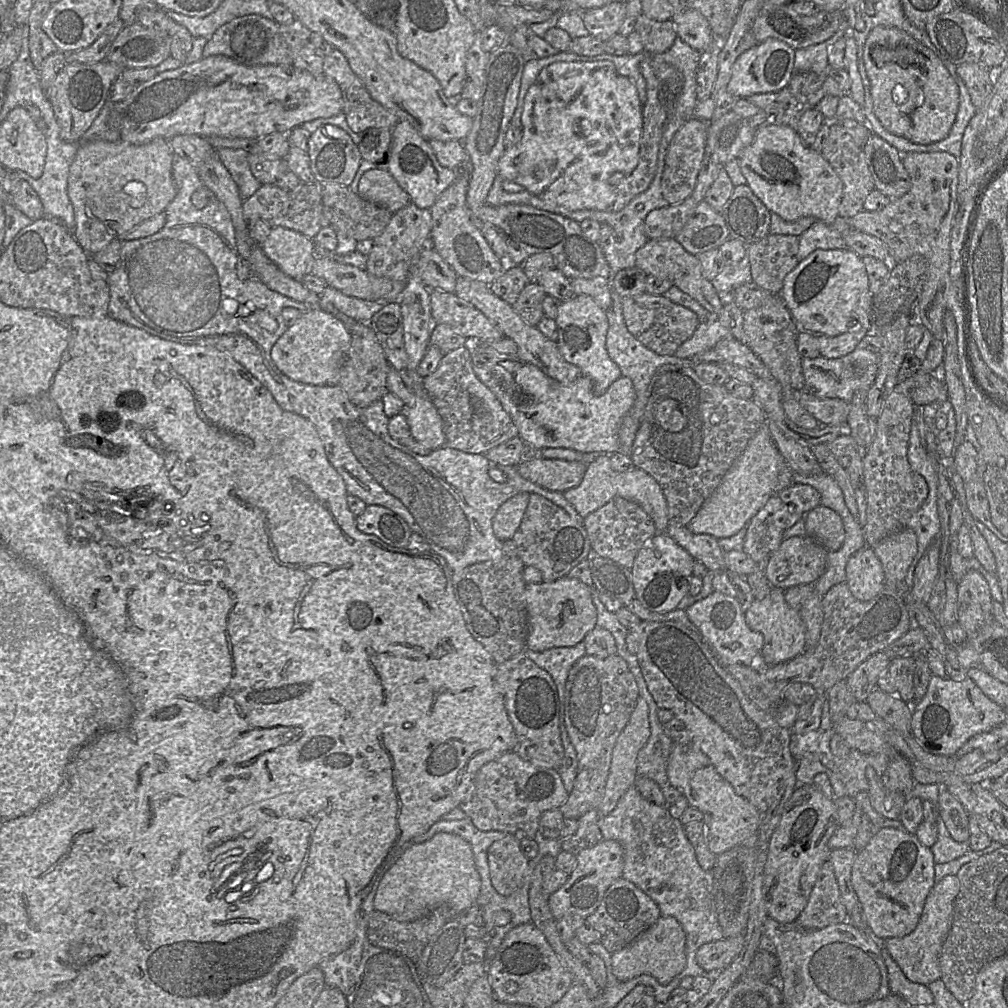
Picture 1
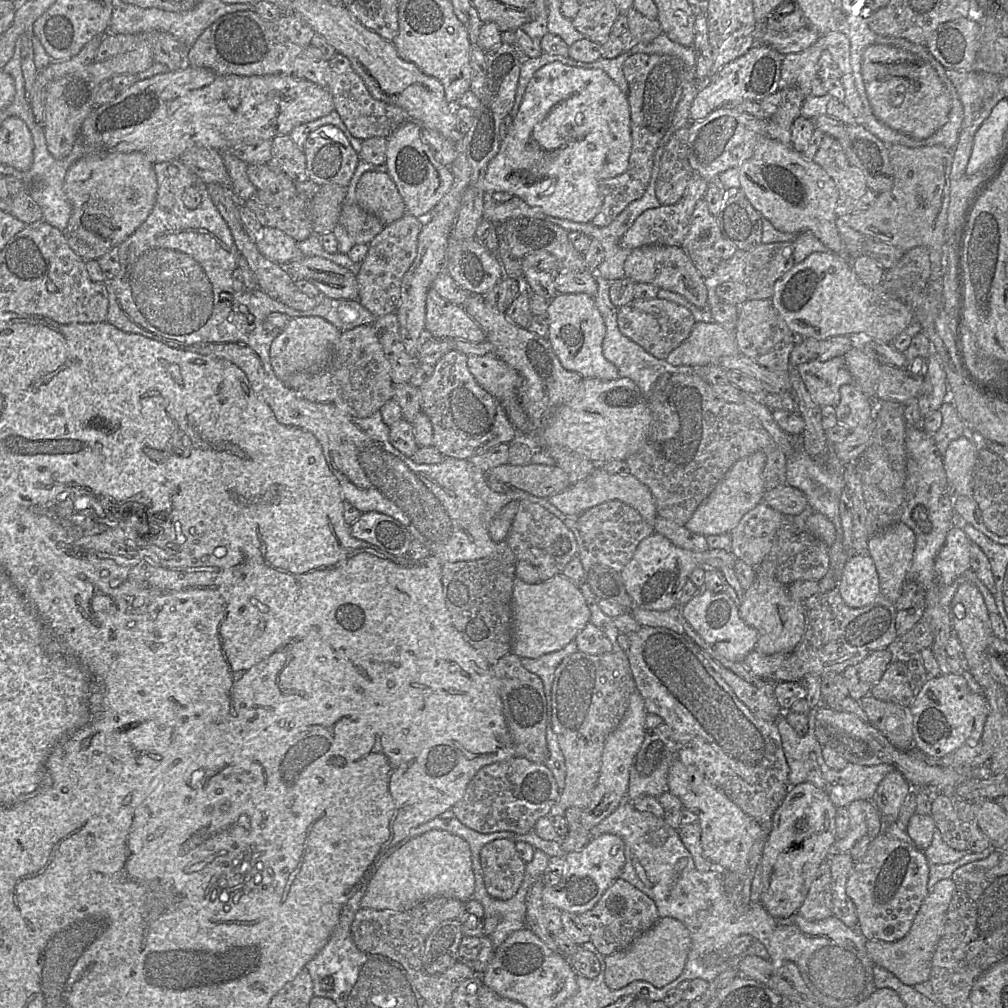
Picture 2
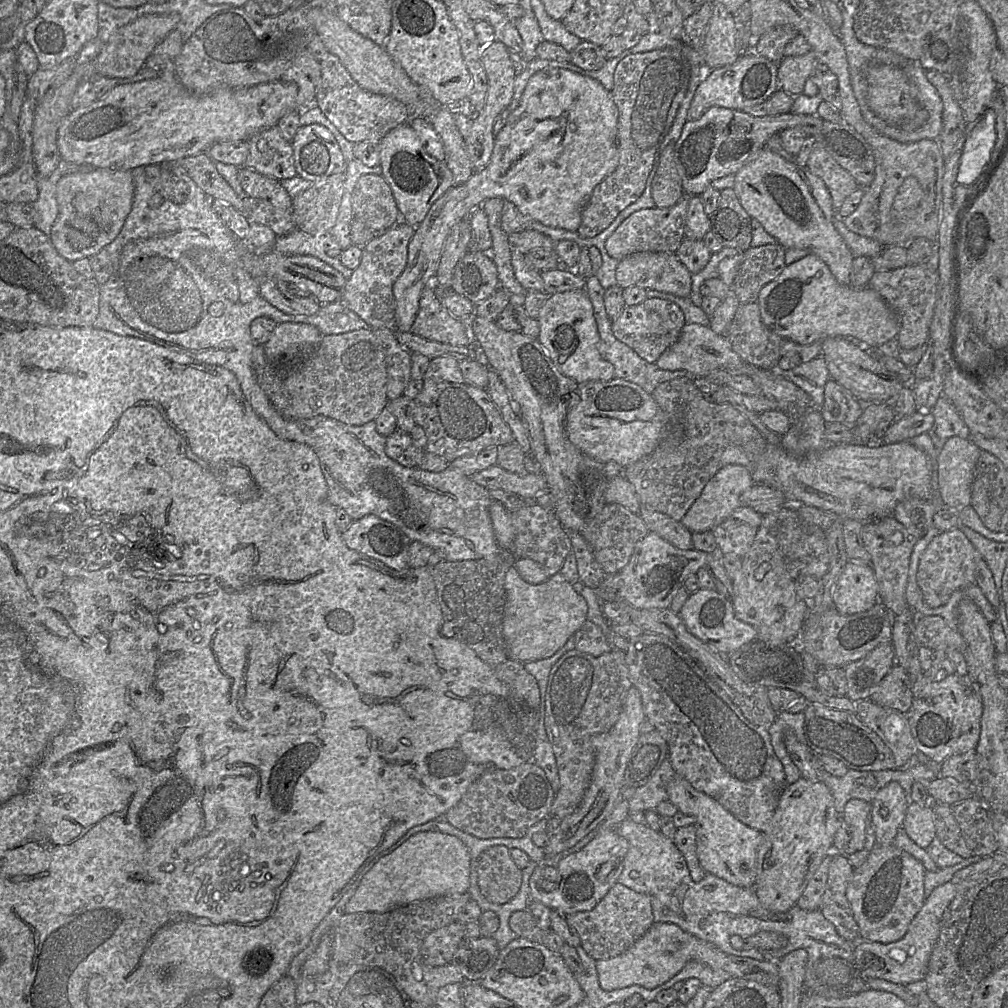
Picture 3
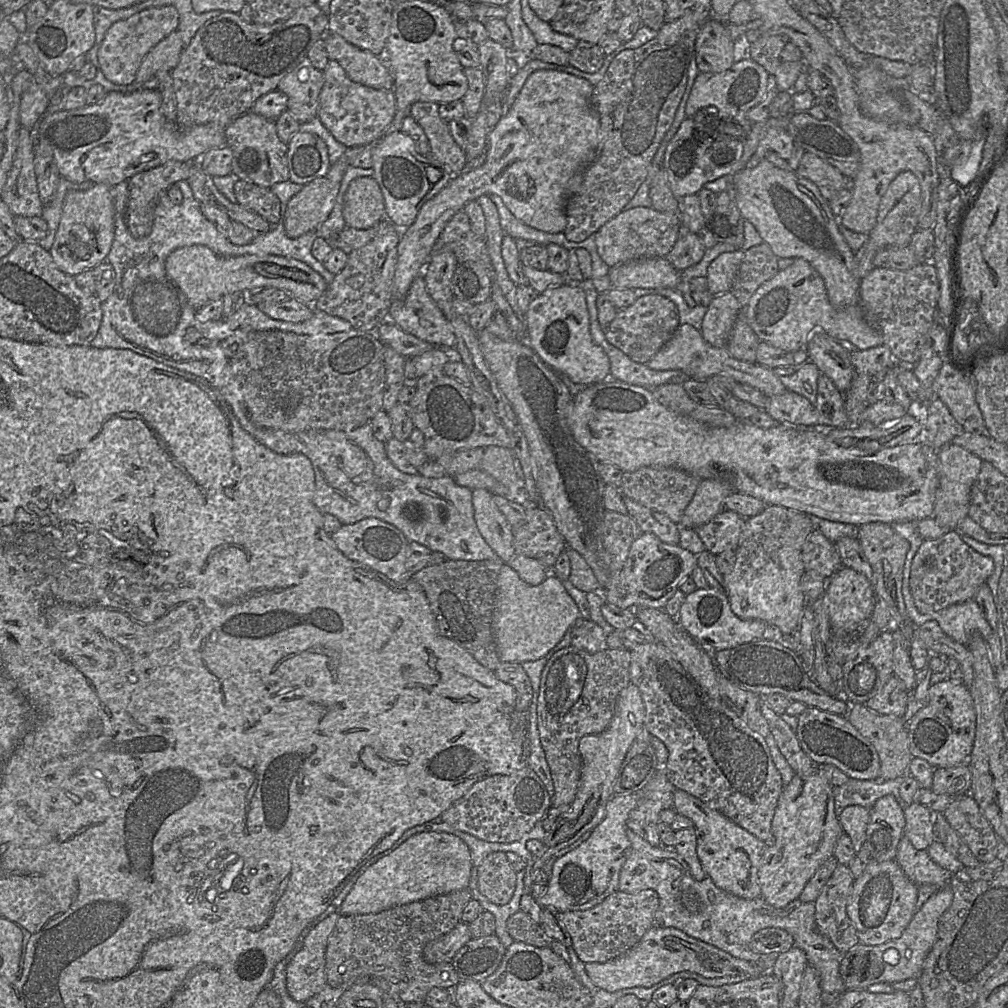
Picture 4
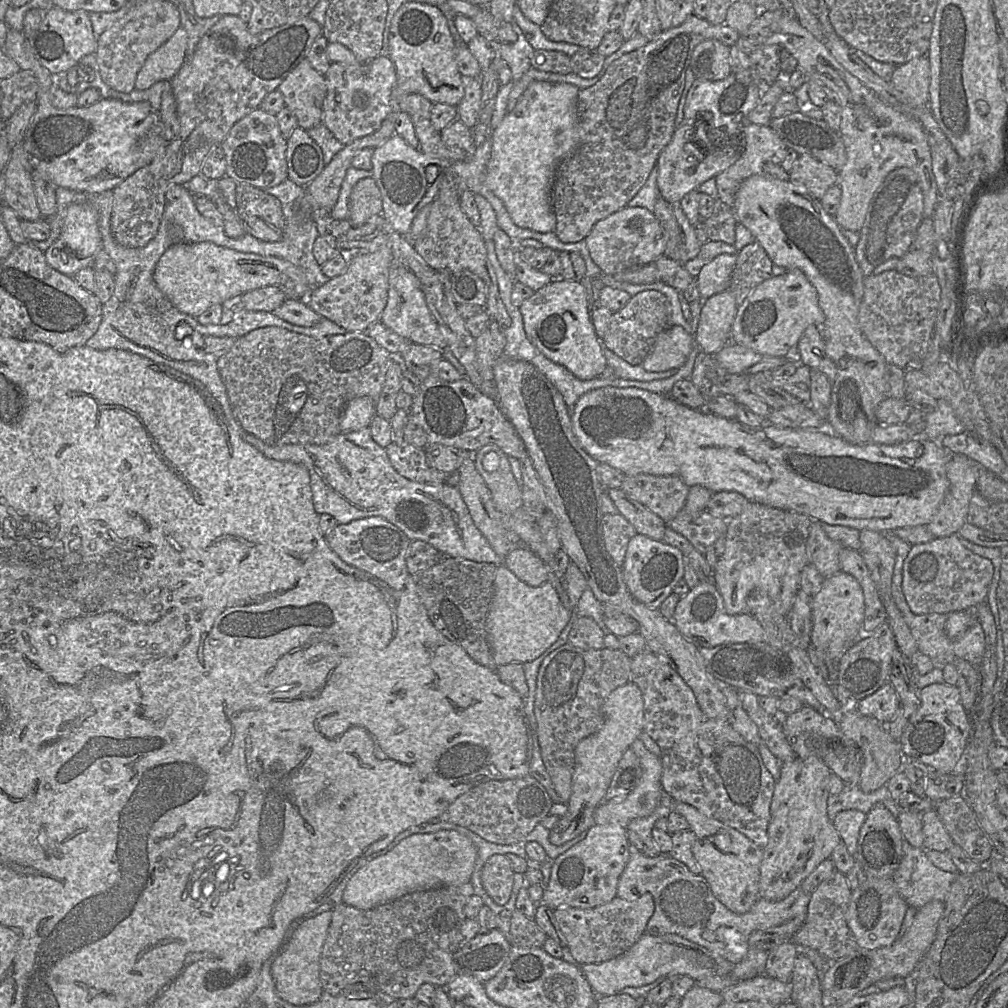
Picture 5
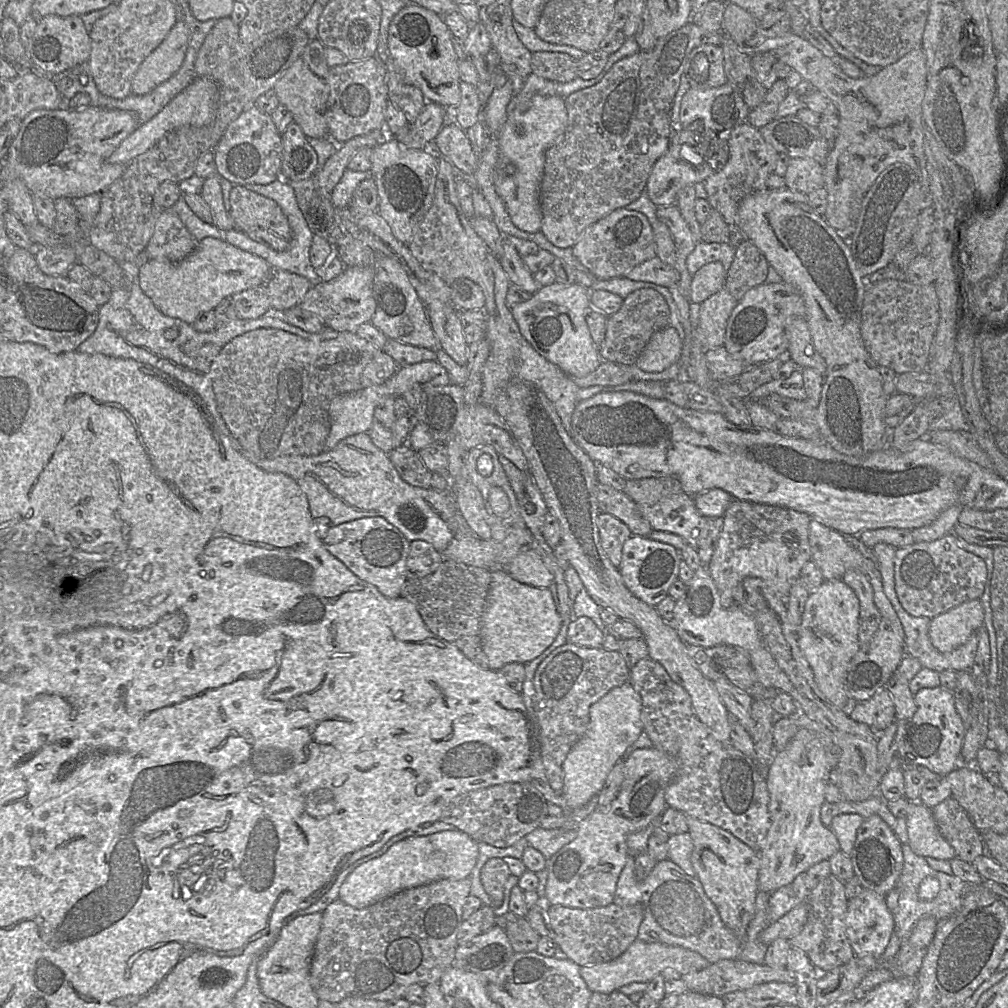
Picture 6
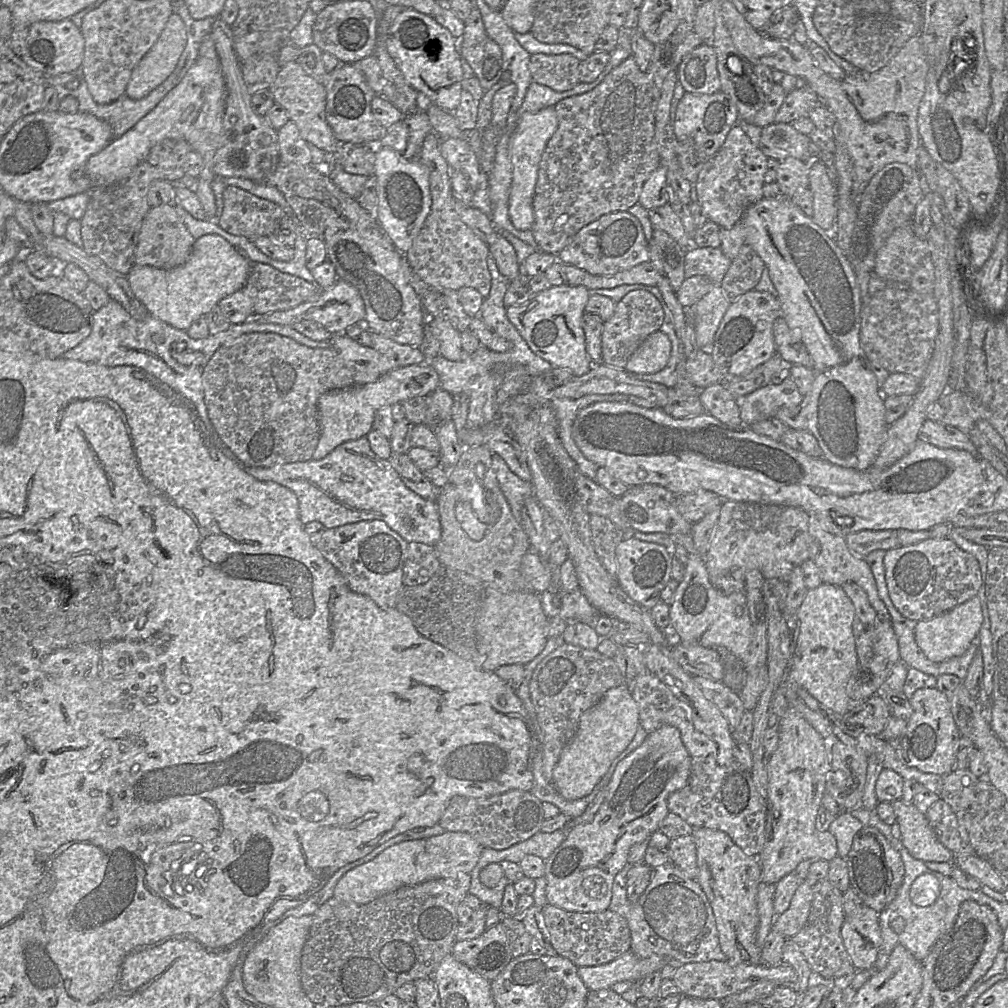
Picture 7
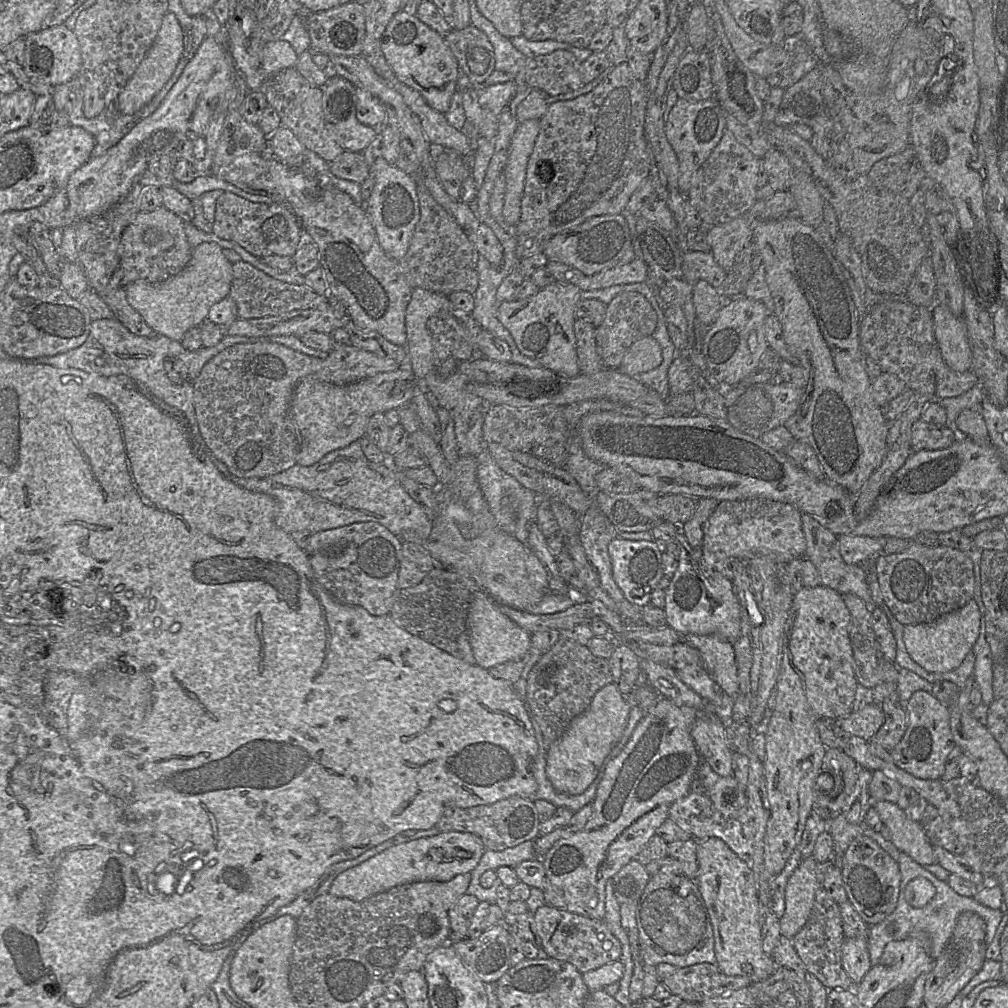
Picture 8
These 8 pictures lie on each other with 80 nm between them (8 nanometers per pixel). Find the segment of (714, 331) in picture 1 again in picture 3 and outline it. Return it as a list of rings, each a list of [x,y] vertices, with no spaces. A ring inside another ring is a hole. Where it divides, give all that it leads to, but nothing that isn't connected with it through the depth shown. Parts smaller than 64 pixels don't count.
[[[685,324],[677,341],[668,347],[655,364],[663,370],[686,370],[693,377],[706,377],[715,369],[738,374],[745,362],[731,347],[726,334],[716,334],[710,327],[700,324]]]

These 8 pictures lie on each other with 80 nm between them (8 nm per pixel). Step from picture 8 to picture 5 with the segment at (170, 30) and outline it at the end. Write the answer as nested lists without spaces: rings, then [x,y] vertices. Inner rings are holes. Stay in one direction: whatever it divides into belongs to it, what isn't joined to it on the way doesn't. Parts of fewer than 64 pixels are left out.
[[[180,26],[161,46],[153,51],[139,70],[135,88],[146,90],[161,80],[171,80],[186,60],[187,32]]]

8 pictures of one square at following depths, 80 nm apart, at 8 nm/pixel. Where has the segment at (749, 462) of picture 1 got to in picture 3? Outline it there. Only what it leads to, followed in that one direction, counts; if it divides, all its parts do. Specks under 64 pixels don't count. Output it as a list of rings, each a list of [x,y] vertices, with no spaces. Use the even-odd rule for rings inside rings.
[[[731,464],[721,468],[705,485],[700,496],[681,519],[681,523],[692,533],[712,531],[734,510],[741,507],[741,494],[753,484],[751,470],[748,467]]]

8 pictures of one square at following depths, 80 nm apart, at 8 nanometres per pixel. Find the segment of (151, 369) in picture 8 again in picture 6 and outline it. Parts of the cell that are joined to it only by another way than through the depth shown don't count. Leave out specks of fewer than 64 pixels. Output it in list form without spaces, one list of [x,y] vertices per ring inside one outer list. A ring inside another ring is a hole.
[[[142,251],[135,261],[119,263],[124,273],[125,285],[122,288],[112,290],[108,302],[99,308],[99,322],[96,330],[76,350],[87,354],[99,353],[113,358],[133,359],[160,370],[174,380],[188,386],[189,393],[193,391],[198,395],[214,415],[218,428],[228,436],[230,433],[218,411],[209,376],[211,362],[203,358],[193,358],[187,355],[182,350],[182,346],[187,341],[195,341],[198,345],[214,344],[224,346],[239,335],[261,328],[283,330],[310,341],[329,340],[336,338],[339,334],[339,332],[327,326],[317,333],[302,330],[287,323],[280,317],[284,311],[272,311],[256,319],[235,318],[224,327],[215,328],[209,332],[198,332],[193,328],[192,324],[164,315],[143,292],[139,283],[139,271],[147,261],[147,255]]]

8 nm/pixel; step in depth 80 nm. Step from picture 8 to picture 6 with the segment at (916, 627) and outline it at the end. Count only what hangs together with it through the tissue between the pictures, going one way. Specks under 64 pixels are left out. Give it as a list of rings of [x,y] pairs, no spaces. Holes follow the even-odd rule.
[[[979,599],[964,602],[931,619],[929,638],[940,652],[951,652],[983,627],[984,613]]]

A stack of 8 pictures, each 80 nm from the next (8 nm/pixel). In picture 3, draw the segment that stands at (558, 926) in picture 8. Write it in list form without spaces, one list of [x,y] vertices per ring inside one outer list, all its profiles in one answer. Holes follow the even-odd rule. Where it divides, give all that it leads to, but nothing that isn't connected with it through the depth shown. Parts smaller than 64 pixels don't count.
[[[618,881],[593,909],[568,914],[566,921],[579,935],[580,946],[595,960],[609,959],[623,953],[655,923],[650,897]]]

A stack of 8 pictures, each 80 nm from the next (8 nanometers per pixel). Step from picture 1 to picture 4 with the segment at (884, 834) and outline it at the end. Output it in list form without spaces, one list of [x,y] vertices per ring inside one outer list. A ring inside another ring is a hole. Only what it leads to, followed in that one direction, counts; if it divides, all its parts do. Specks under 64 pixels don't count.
[[[896,860],[870,861],[863,873],[853,881],[847,903],[847,915],[852,921],[860,944],[880,945],[901,936],[914,914],[918,898],[918,886],[911,882]]]

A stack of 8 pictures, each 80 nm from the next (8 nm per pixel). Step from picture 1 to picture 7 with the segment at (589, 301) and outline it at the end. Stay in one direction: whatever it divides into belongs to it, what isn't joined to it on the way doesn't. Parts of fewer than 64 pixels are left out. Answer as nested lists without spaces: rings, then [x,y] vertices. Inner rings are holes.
[[[582,285],[550,286],[522,304],[506,307],[506,315],[537,356],[548,361],[554,368],[581,376],[593,366],[586,351],[585,334],[581,325],[588,298],[588,289]]]

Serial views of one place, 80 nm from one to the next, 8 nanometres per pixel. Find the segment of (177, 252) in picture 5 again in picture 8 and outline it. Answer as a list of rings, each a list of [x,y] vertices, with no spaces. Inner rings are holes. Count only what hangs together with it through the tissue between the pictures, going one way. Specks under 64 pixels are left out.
[[[214,242],[201,243],[193,248],[192,256],[185,268],[170,279],[161,283],[149,283],[144,280],[130,283],[126,287],[127,301],[142,315],[155,334],[181,341],[189,329],[201,325],[213,304],[229,295],[233,279],[233,263],[224,256],[222,250],[223,248]]]

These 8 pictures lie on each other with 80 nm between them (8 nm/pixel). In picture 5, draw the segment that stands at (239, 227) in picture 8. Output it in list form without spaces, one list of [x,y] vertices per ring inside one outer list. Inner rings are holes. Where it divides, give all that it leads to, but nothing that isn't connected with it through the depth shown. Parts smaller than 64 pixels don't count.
[[[237,184],[235,195],[238,213],[259,217],[272,227],[283,231],[285,219],[278,198],[267,193],[265,189],[247,184]]]

